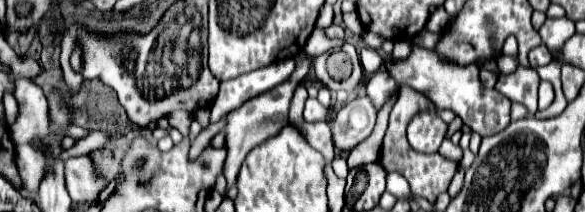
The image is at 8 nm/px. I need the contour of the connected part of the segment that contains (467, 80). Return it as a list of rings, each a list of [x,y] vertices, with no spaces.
[[[413,39],[411,43],[411,53],[407,59],[389,59],[385,63],[385,69],[389,75],[399,83],[399,85],[409,85],[421,93],[425,93],[439,109],[451,109],[455,115],[463,119],[465,125],[469,125],[473,131],[477,131],[481,137],[495,135],[503,131],[509,123],[509,111],[511,111],[511,101],[495,89],[483,89],[479,87],[479,67],[475,63],[469,65],[457,65],[453,61],[443,59],[439,53],[419,47]]]

